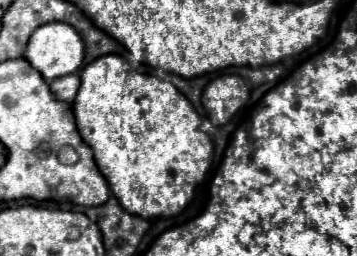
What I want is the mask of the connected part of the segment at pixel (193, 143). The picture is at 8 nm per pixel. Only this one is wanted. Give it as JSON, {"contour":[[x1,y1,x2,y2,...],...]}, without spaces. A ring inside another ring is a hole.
{"contour":[[102,55,80,71,80,89,74,99,74,117,82,139,92,147,94,161,118,203,142,219,174,217,182,213,202,185,212,165,212,139,200,131,200,115,192,103,168,81,136,73,118,55]]}

